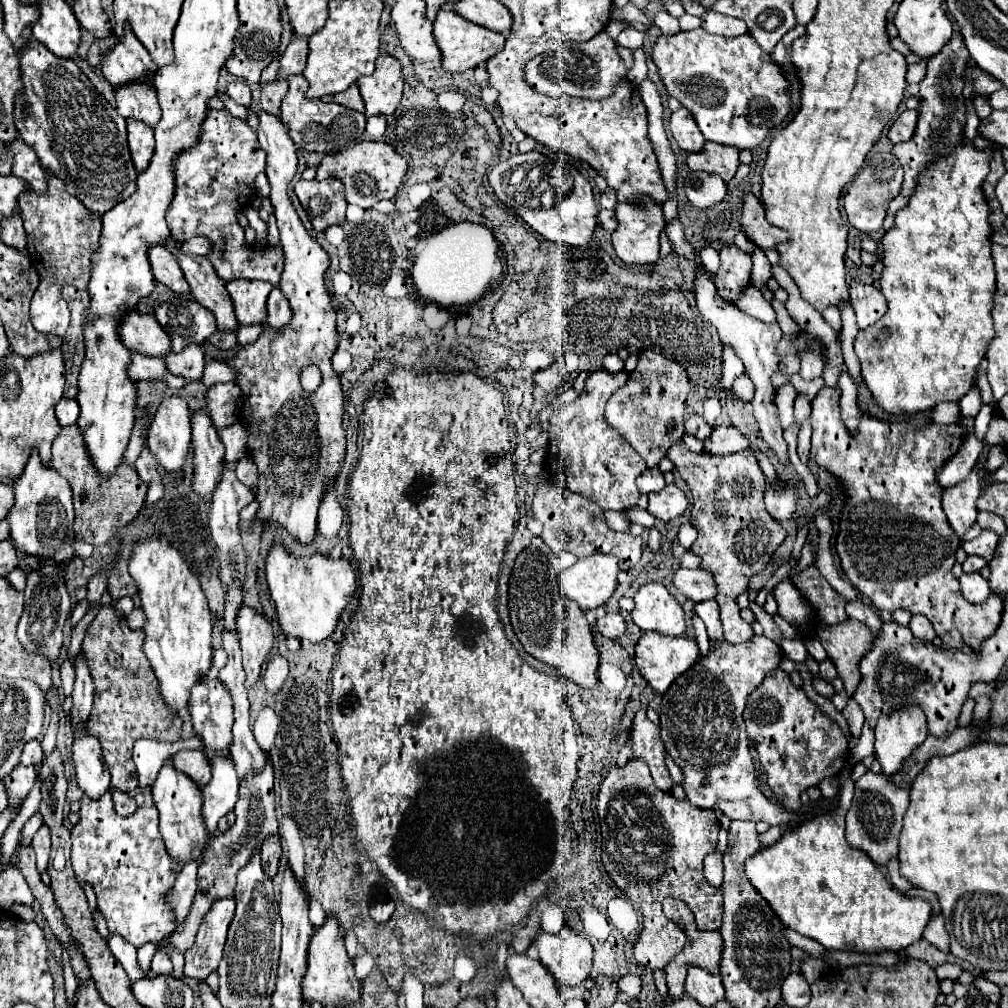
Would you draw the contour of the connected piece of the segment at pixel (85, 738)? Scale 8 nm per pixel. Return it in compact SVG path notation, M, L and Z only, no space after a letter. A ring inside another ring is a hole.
M86 725L74 727L74 739L72 739L70 753L72 753L74 767L76 767L76 779L78 779L80 789L88 797L100 799L110 785L110 773L102 759L100 741L96 741L88 733Z

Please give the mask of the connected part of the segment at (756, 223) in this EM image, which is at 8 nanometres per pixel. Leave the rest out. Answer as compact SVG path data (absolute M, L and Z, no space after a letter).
M754 195L746 197L740 223L746 237L752 239L760 249L776 249L776 245L780 245L780 241L788 237L788 233L768 223L768 219L764 217L764 209Z

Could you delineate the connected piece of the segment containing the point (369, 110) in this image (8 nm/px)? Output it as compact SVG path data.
M380 55L376 71L370 77L360 77L358 87L366 103L366 117L392 115L400 103L404 87L400 61L392 55Z

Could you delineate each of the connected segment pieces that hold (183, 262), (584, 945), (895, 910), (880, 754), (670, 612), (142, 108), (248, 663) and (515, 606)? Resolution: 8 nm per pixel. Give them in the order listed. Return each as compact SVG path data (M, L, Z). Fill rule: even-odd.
M172 235L168 237L168 245L164 245L164 249L168 249L178 259L178 265L184 271L184 277L190 285L194 299L216 315L218 329L236 331L238 321L234 317L232 299L228 297L228 291L226 291L226 281L222 281L216 275L208 257L184 255L182 243L176 241Z
M568 925L554 935L538 933L536 947L540 953L540 961L556 977L556 983L578 985L588 979L594 959L594 947L586 937L576 935L576 931L572 931Z
M846 783L846 789L842 791L842 799L840 799L840 813L818 815L818 817L802 823L800 827L784 833L774 845L770 845L770 847L758 851L756 855L752 855L752 857L746 861L746 877L748 877L750 883L758 889L758 893L772 905L772 909L776 911L776 915L780 917L780 921L782 921L784 925L788 925L790 929L794 929L794 931L798 931L798 933L802 933L802 935L818 941L818 943L822 943L826 949L844 949L844 951L860 951L860 953L874 953L874 951L880 953L880 951L886 951L886 949L890 949L890 951L902 951L902 949L906 949L908 945L912 945L914 941L918 941L918 939L922 937L922 931L924 931L924 927L926 927L928 921L930 921L930 905L928 905L928 901L924 901L924 899L920 899L920 897L908 897L908 895L900 893L898 889L894 889L894 887L888 883L888 879L880 873L880 869L870 861L870 857L868 857L866 853L860 853L860 849L852 849L852 847L848 845L848 841L846 841L846 837L844 837L844 815L846 815L848 807L850 807L852 795L854 795L854 785L852 785L852 783Z
M904 707L898 711L892 711L888 717L882 717L876 725L876 759L882 765L882 773L886 777L892 777L892 773L900 773L904 769L904 759L912 749L922 745L926 739L926 717L916 707Z
M646 583L634 595L636 607L632 619L642 631L658 631L664 635L686 633L686 613L682 603L662 583Z
M144 73L144 77L130 81L120 89L114 89L116 111L124 119L134 117L148 123L150 127L156 127L156 123L160 121L160 105L152 85L148 83L150 83L150 73Z
M240 607L238 633L246 671L246 687L252 687L258 681L262 665L266 663L272 649L272 625L264 615L256 613L252 607Z
M540 539L526 547L518 555L510 575L510 621L516 637L532 657L552 667L558 667L570 681L574 681L580 687L594 687L598 683L600 655L594 645L594 635L584 617L584 611L574 601L560 597L560 571L560 559L554 557L550 547L544 545Z

